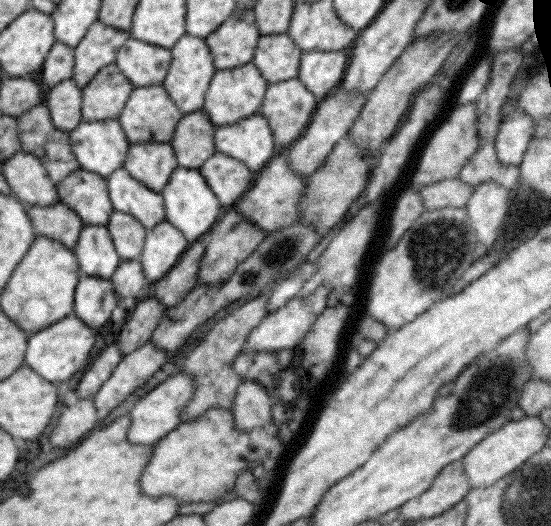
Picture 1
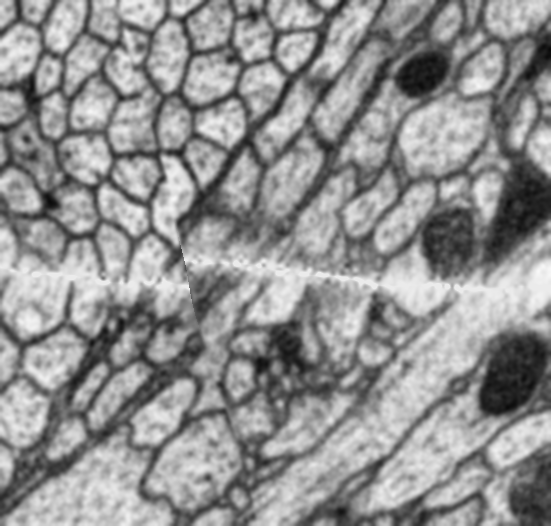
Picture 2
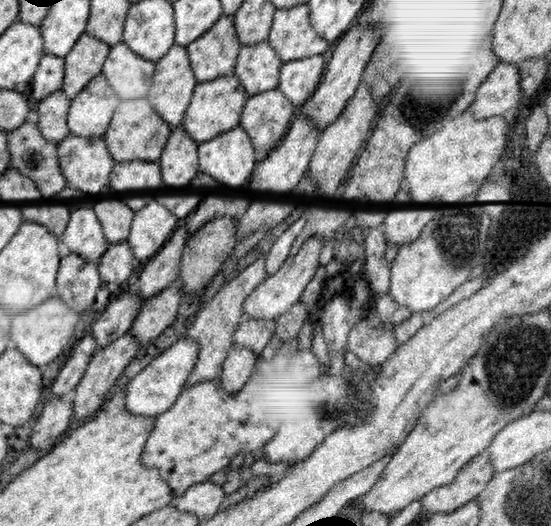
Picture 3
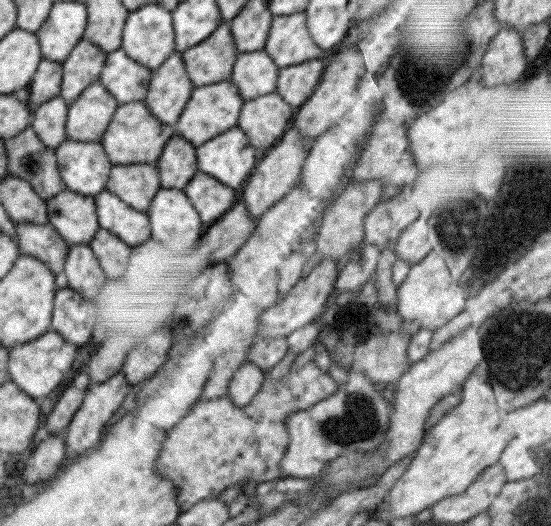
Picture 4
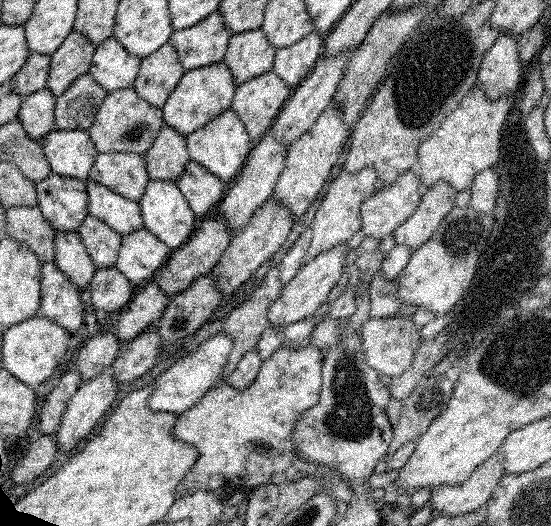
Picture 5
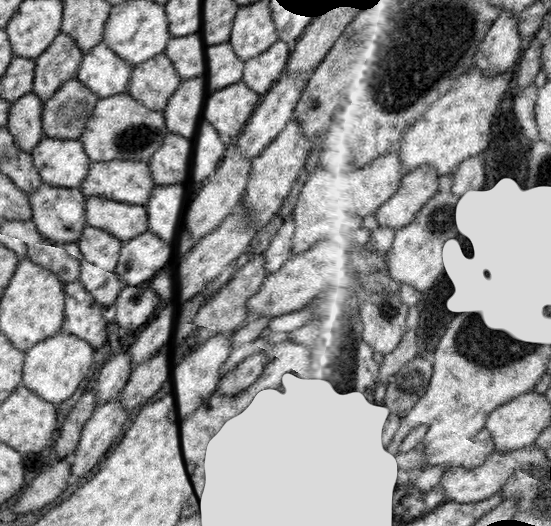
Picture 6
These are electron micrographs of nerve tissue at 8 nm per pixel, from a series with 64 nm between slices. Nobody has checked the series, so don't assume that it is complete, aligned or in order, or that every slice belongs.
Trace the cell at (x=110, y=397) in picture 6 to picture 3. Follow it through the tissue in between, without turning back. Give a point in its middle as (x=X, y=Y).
(x=117, y=321)

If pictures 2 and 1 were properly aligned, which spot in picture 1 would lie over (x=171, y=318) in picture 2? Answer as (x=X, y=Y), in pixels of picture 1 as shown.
(x=172, y=309)

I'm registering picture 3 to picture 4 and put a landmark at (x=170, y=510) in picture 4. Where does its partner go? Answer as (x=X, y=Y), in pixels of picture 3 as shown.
(x=162, y=494)

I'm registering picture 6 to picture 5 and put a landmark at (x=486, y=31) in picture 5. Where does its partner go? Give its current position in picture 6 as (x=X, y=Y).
(x=481, y=15)

